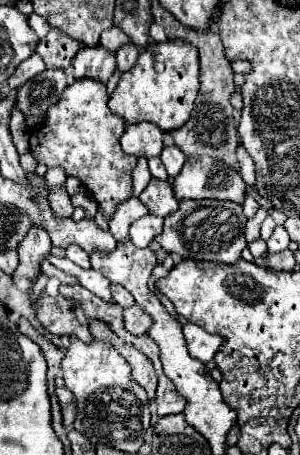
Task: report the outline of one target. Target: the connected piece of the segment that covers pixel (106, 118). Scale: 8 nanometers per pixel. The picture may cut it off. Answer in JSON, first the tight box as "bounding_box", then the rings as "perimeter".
{"bounding_box":[29,80,136,220],"perimeter":[[[76,80],[46,112],[42,126],[30,132],[29,150],[38,164],[48,168],[58,166],[66,176],[78,178],[92,192],[104,218],[110,220],[116,206],[132,196],[132,170],[136,158],[120,148],[124,130],[124,120],[108,108],[106,86],[96,84],[96,80]]]}

